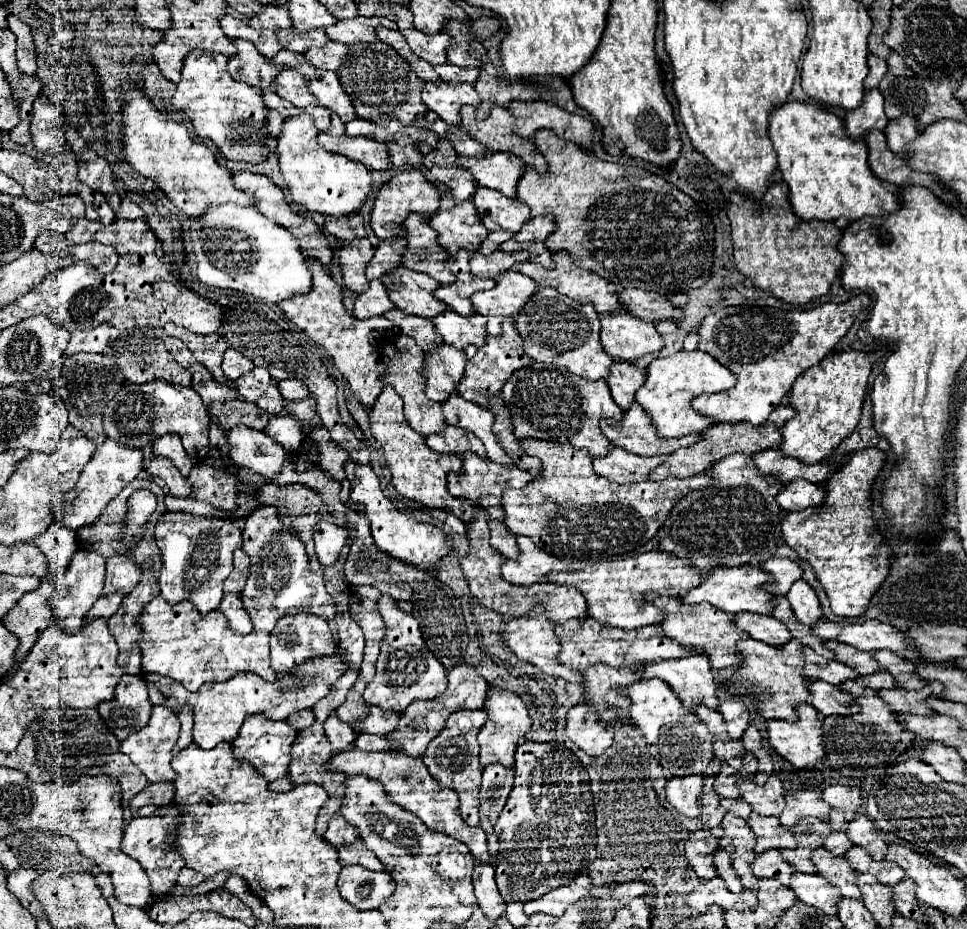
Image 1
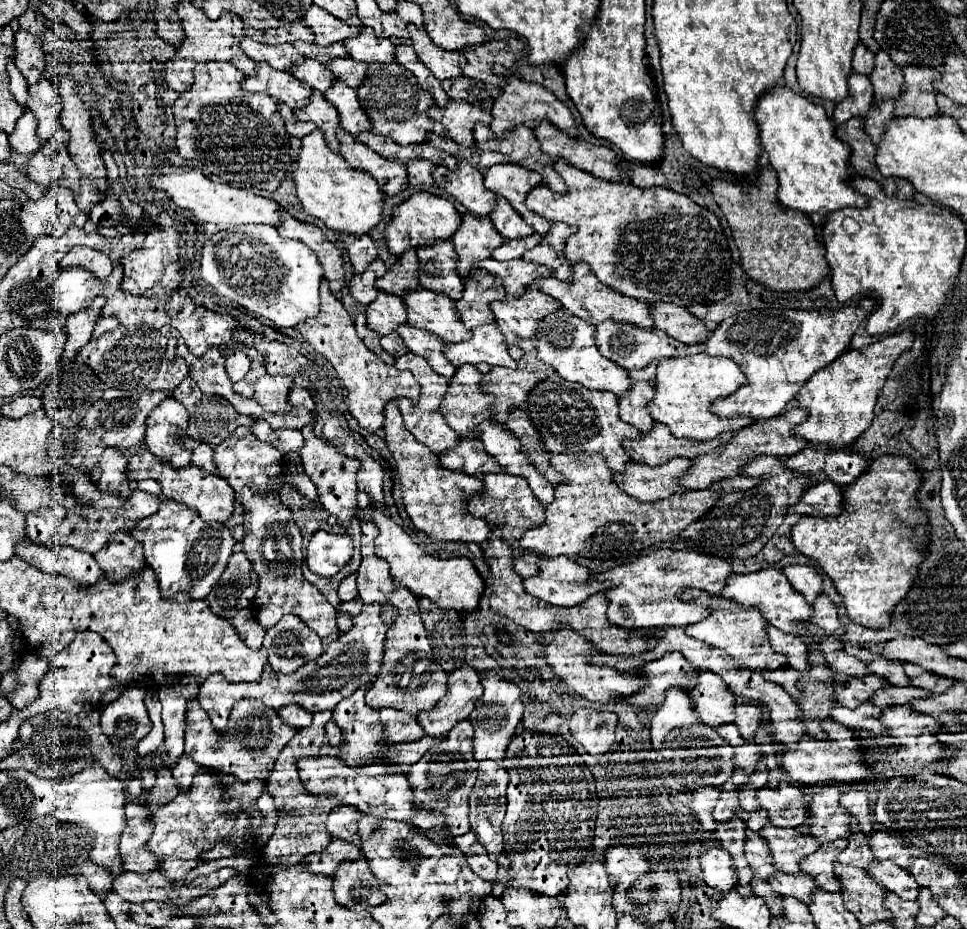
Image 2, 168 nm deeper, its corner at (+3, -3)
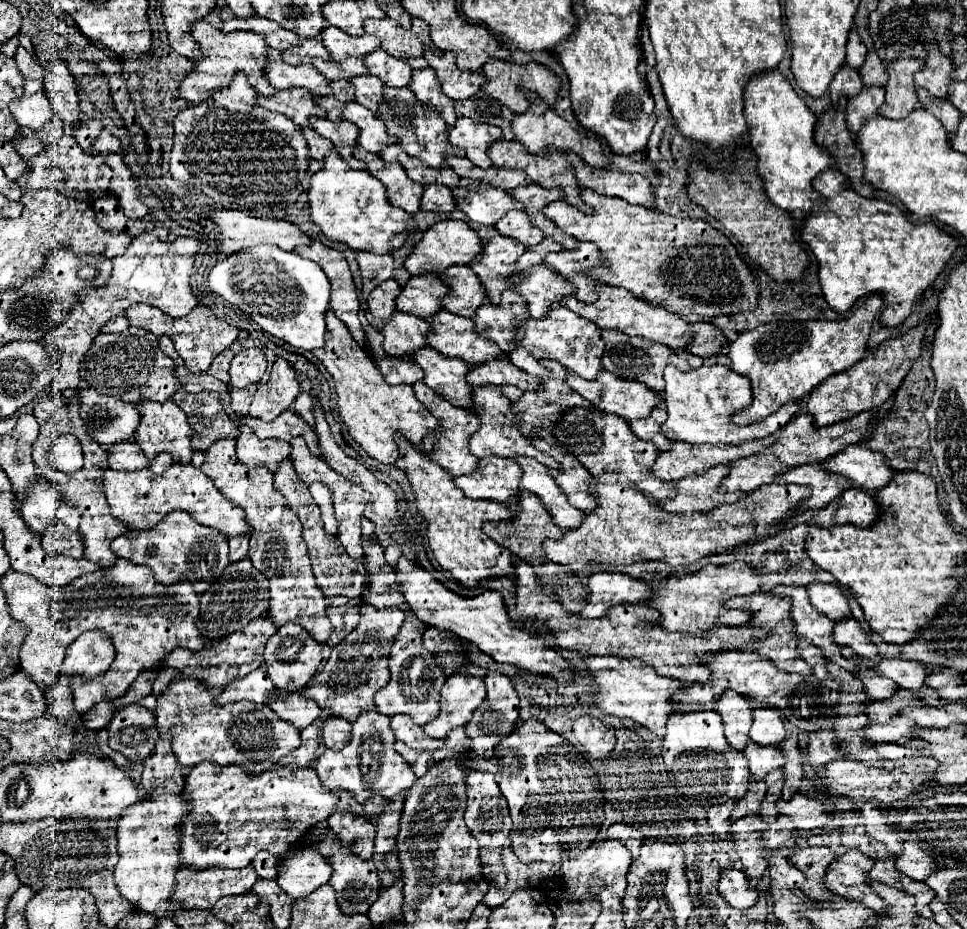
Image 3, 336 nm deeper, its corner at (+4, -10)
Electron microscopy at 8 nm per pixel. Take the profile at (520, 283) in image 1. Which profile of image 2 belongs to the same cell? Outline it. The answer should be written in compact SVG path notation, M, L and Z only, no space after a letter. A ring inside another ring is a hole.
M537 288L523 292L523 296L519 298L505 298L505 300L497 300L495 304L491 304L495 326L503 332L507 346L509 346L507 352L515 360L523 356L523 350L517 346L517 340L533 338L535 324L557 308L559 304L545 292L539 292Z

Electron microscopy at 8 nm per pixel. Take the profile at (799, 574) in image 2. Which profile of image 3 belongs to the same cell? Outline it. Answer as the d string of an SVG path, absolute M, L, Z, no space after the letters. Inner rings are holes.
M812 583L812 585L808 585L808 593L810 593L810 601L812 601L814 609L824 613L832 621L852 617L850 603L848 603L848 599L842 595L842 591L836 585Z

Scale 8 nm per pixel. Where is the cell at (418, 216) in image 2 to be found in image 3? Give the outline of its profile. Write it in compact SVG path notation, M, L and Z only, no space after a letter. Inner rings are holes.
M440 221L434 227L430 227L422 241L414 247L414 251L406 259L406 269L410 275L422 275L422 273L432 273L432 275L442 275L446 273L448 267L452 265L468 265L474 259L482 255L482 239L474 229L470 229L464 221Z

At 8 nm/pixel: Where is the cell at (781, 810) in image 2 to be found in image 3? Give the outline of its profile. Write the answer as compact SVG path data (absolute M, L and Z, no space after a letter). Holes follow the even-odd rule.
M796 794L792 799L779 799L776 808L780 815L789 817L797 830L824 828L826 807L824 804L803 794Z

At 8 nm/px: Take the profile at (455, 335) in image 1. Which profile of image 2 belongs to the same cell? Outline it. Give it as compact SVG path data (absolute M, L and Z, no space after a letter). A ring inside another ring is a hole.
M485 324L485 326L473 328L471 338L465 342L445 344L443 354L455 366L487 362L491 366L515 368L515 360L507 354L505 338L495 324Z

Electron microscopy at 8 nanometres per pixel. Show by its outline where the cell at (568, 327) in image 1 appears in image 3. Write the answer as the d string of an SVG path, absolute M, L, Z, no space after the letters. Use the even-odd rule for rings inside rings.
M600 371L596 381L586 381L586 379L578 377L576 373L568 373L566 383L570 385L570 389L574 389L576 393L580 393L584 399L588 399L598 411L618 415L618 417L626 419L628 423L634 421L634 419L642 419L642 417L650 415L650 411L654 409L654 405L658 405L658 403L662 401L662 399L658 397L658 393L652 391L652 389L648 389L646 385L642 385L642 383L638 383L638 381L620 379L620 377L612 375L610 371Z

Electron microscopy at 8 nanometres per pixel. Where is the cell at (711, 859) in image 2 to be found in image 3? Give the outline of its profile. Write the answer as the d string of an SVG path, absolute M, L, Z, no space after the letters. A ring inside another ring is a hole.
M730 869L728 873L722 873L718 889L722 897L734 907L734 909L748 909L758 903L758 889L756 881L746 879L742 871Z

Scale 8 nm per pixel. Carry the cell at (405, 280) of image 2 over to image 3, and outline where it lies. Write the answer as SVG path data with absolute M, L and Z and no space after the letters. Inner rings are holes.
M418 275L402 287L396 307L402 313L410 313L422 319L430 319L434 311L442 311L442 299L450 293L450 287L432 275Z

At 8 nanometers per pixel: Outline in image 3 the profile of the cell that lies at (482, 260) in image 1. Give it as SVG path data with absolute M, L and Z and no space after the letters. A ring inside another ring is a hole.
M548 265L532 267L532 271L514 275L510 281L516 283L514 291L528 301L528 309L534 319L546 317L554 303L560 303L562 297L576 293L576 287Z

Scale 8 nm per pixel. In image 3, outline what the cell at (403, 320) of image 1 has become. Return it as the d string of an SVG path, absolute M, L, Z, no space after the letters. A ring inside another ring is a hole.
M424 347L414 353L414 361L424 369L426 385L430 385L438 395L456 407L470 411L472 387L466 383L466 371L470 371L468 363L462 363L462 359L448 359L438 355L438 351L432 347Z

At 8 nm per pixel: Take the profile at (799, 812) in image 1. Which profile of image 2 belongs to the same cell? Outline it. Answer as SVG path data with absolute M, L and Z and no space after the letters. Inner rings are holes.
M823 786L807 808L807 816L813 822L809 826L809 834L815 836L819 844L847 838L853 832L850 828L849 812L840 808L841 796L842 792L836 786Z

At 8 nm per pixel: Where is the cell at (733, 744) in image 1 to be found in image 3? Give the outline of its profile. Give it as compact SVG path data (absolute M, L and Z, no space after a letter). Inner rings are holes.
M751 741L748 749L744 751L744 755L748 757L749 771L754 775L756 781L762 781L774 769L782 769L786 763L780 745L758 747L756 743Z

